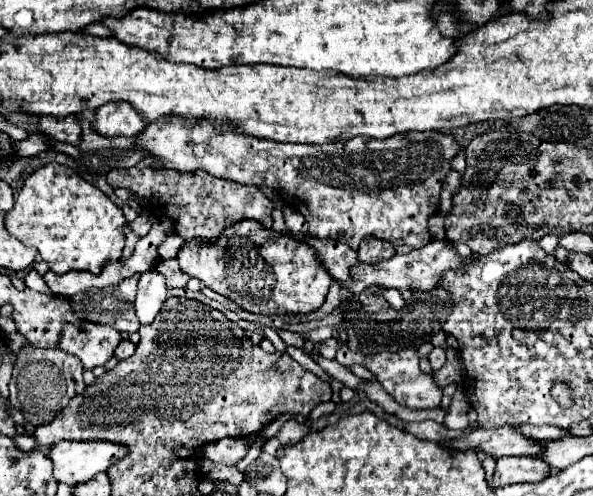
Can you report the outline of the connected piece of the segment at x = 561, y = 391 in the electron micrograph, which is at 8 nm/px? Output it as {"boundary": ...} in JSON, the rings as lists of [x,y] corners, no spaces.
{"boundary":[[[554,382],[550,388],[552,396],[558,400],[558,404],[562,408],[570,408],[574,406],[574,398],[572,398],[572,388],[566,382]]]}

